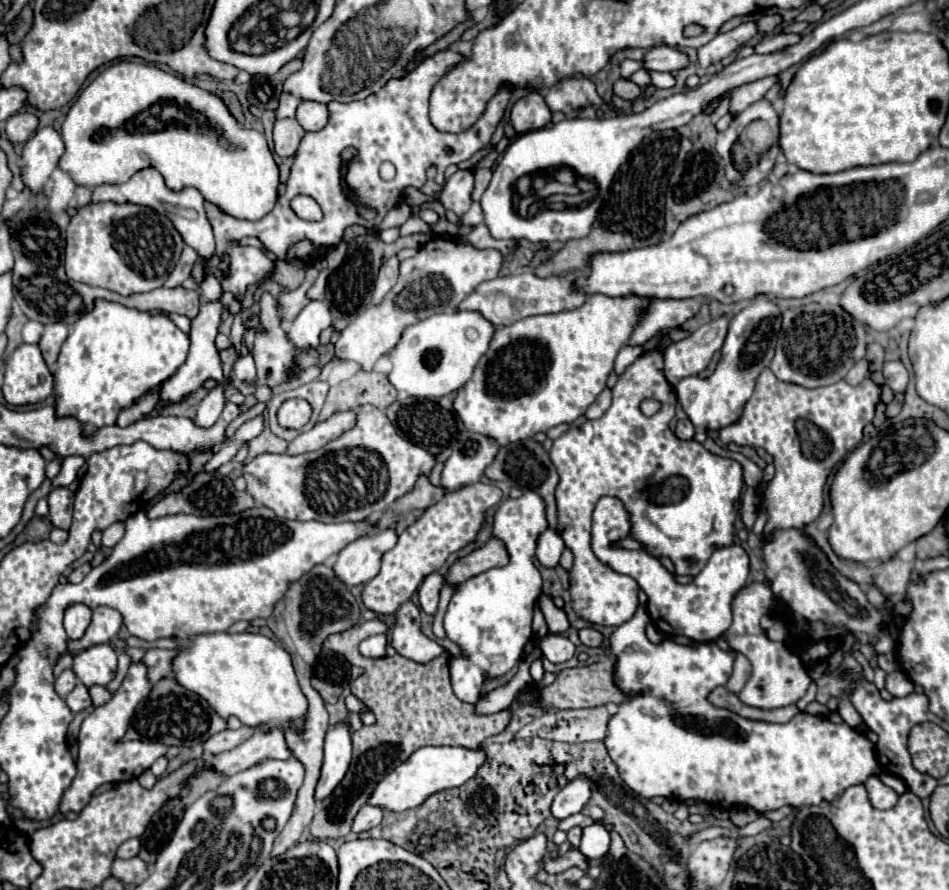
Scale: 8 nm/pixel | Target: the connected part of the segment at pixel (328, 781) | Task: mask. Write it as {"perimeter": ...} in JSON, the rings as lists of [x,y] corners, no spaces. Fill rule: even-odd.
{"perimeter":[[[341,722],[327,732],[325,738],[325,760],[321,768],[321,778],[315,788],[315,798],[325,800],[343,780],[351,762],[351,734],[347,724]]]}

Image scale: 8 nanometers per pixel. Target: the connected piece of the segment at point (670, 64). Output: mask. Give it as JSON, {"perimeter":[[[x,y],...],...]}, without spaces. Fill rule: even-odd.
{"perimeter":[[[655,46],[643,58],[643,66],[647,70],[659,70],[659,72],[675,72],[687,68],[689,64],[691,64],[689,56],[671,46]]]}

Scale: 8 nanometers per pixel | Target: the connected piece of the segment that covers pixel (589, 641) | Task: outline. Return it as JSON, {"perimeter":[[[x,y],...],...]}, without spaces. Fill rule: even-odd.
{"perimeter":[[[581,628],[581,630],[579,630],[579,640],[581,640],[585,646],[601,646],[603,636],[601,636],[595,628]]]}

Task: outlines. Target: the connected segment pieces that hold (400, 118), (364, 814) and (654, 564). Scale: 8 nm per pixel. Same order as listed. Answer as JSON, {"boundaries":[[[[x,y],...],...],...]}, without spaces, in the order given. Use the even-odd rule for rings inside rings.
{"boundaries":[[[[441,50],[441,52],[425,58],[407,76],[389,80],[377,94],[371,94],[365,100],[349,102],[349,104],[329,102],[327,104],[329,106],[327,126],[323,130],[305,134],[305,138],[301,140],[301,146],[295,154],[295,162],[293,162],[291,176],[289,176],[289,188],[277,200],[273,212],[267,214],[263,220],[257,220],[257,222],[237,220],[233,216],[223,214],[217,206],[205,202],[207,220],[213,226],[217,248],[215,248],[215,256],[211,256],[211,260],[195,262],[193,272],[191,272],[195,282],[201,284],[203,276],[207,276],[207,272],[211,272],[211,276],[215,276],[223,284],[223,292],[231,292],[235,298],[243,300],[249,286],[261,282],[269,272],[275,272],[277,266],[259,248],[239,246],[241,238],[245,238],[245,236],[259,238],[267,250],[275,252],[277,260],[285,260],[291,244],[301,242],[301,240],[309,240],[317,250],[329,250],[331,246],[341,242],[345,228],[349,228],[353,224],[365,224],[365,220],[361,220],[357,214],[355,202],[361,206],[367,206],[375,212],[377,210],[381,212],[383,192],[387,192],[387,204],[399,204],[403,198],[403,190],[407,186],[421,188],[427,182],[429,166],[437,168],[435,182],[443,184],[443,174],[445,174],[447,166],[465,162],[475,152],[491,148],[491,136],[495,134],[495,128],[505,112],[511,92],[513,92],[513,88],[509,84],[499,88],[499,92],[489,100],[483,116],[465,132],[459,132],[459,134],[439,132],[429,120],[431,88],[447,72],[451,72],[451,68],[455,68],[455,64],[461,64],[463,60],[467,60],[467,58],[453,50]],[[349,146],[357,148],[355,156],[359,156],[359,164],[347,164],[347,172],[345,172],[345,184],[347,184],[351,196],[355,196],[355,202],[349,198],[345,186],[341,184],[343,182],[341,152]],[[385,160],[397,168],[397,176],[391,180],[391,184],[383,184],[383,178],[379,176],[379,166]],[[375,184],[383,184],[383,192],[379,192],[379,188],[375,188]],[[297,194],[307,194],[307,196],[315,198],[321,204],[325,218],[321,222],[307,222],[307,220],[297,218],[297,214],[289,208],[289,200]],[[223,254],[229,256],[229,272],[225,272],[225,274],[219,270],[219,262],[221,262]]],[[[363,806],[361,810],[359,810],[359,814],[355,816],[355,820],[353,820],[353,832],[355,834],[359,834],[359,832],[367,832],[367,830],[371,830],[373,826],[379,826],[381,824],[381,818],[383,818],[383,810],[381,808],[377,808],[377,806]]],[[[603,496],[593,512],[593,552],[595,556],[611,566],[619,574],[627,574],[637,580],[641,590],[647,594],[647,612],[655,628],[667,636],[683,634],[697,643],[716,641],[727,631],[732,618],[731,598],[745,586],[749,572],[749,558],[745,550],[735,544],[729,548],[719,548],[709,558],[707,566],[689,584],[677,584],[665,566],[647,552],[615,548],[613,544],[627,538],[627,526],[631,524],[629,512],[623,508],[621,500],[613,496]]]]}

